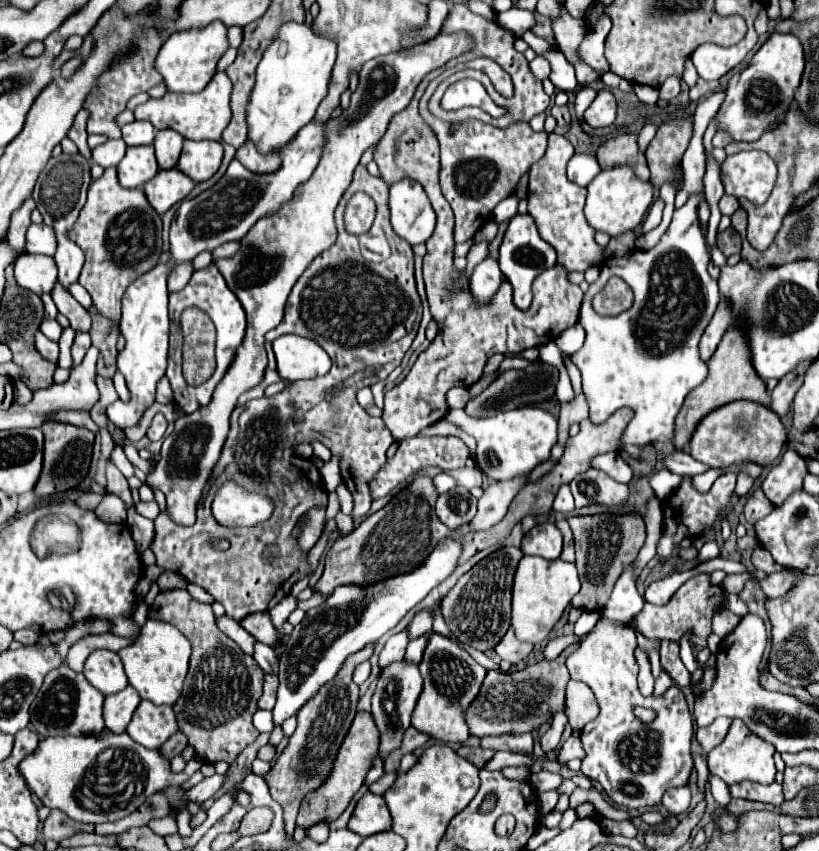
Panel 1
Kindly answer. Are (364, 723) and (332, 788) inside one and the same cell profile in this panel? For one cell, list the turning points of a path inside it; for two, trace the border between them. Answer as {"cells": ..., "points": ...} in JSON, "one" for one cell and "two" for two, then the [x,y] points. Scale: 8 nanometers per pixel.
{"cells":"one","points":[[338,780]]}

